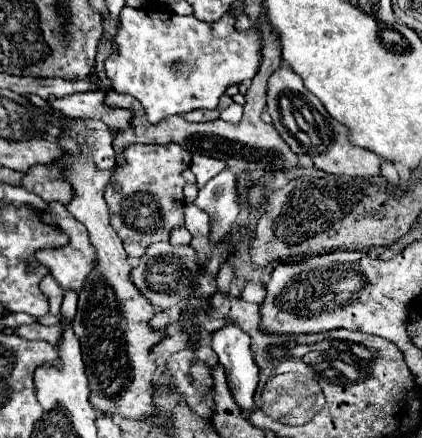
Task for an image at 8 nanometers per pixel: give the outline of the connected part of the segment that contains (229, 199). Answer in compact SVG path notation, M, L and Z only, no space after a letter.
M230 170L214 176L206 186L200 188L194 204L204 210L210 220L210 242L216 244L228 236L228 232L236 224L236 216L240 212L238 196L236 196L236 176Z

